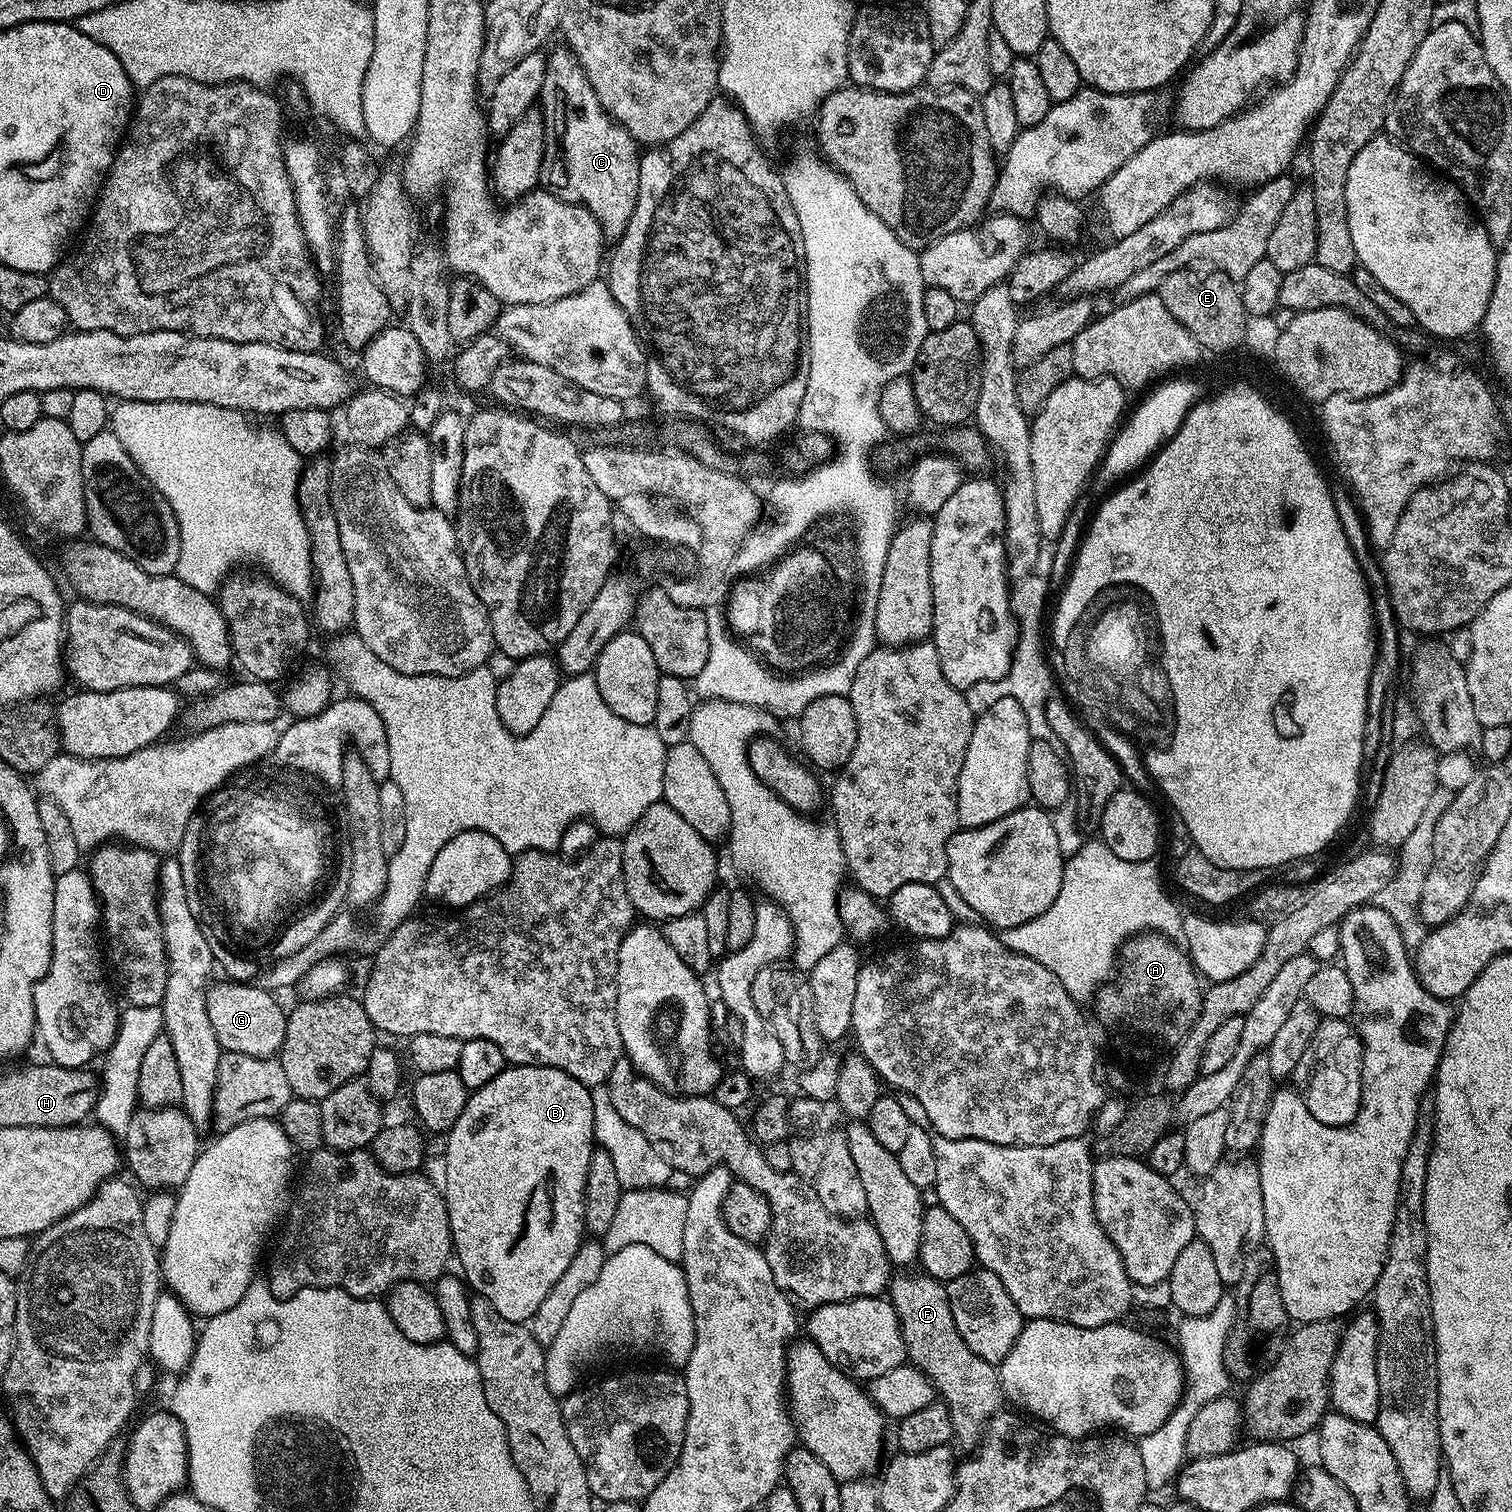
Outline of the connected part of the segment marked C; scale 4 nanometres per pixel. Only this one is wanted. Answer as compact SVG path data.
M559 46L547 53L546 76L542 78L539 107L544 118L543 183L547 191L567 204L583 204L600 224L605 241L615 242L626 230L638 202L638 170L641 153L632 135L617 124L598 102L594 88L586 78L576 56L567 46Z

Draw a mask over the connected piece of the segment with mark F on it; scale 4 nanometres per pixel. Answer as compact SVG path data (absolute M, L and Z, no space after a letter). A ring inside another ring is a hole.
M896 1274L889 1280L886 1289L887 1299L891 1300L894 1310L900 1319L900 1329L904 1345L908 1351L907 1359L936 1387L939 1399L950 1410L950 1420L954 1422L954 1437L962 1438L969 1436L973 1442L979 1441L983 1437L988 1421L1001 1411L1005 1403L1004 1388L1000 1384L1000 1373L997 1365L986 1362L986 1358L978 1358L970 1346L958 1334L958 1330L952 1321L950 1314L950 1298L947 1287L932 1276L919 1274L919 1276L904 1276L908 1274Z

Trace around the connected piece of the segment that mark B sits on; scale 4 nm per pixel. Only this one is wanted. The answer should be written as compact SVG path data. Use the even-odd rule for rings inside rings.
M517 1064L505 1067L486 1086L475 1089L469 1095L462 1114L458 1114L458 1122L446 1134L448 1145L444 1148L444 1184L442 1183L442 1195L444 1204L448 1208L448 1221L452 1227L452 1243L454 1256L460 1259L459 1271L466 1281L469 1289L475 1295L486 1298L502 1318L510 1318L510 1322L519 1324L531 1321L534 1310L542 1306L542 1298L554 1290L554 1282L566 1274L566 1266L570 1266L570 1258L578 1250L578 1246L585 1239L584 1230L584 1191L586 1190L586 1170L590 1166L592 1149L596 1135L594 1134L594 1102L592 1090L589 1085L570 1078L557 1068L543 1068L537 1064Z

